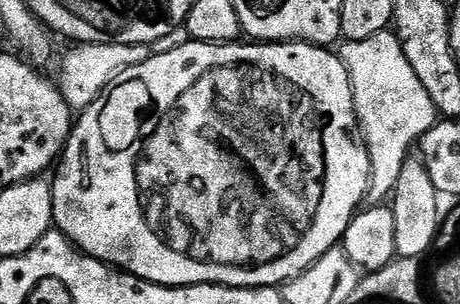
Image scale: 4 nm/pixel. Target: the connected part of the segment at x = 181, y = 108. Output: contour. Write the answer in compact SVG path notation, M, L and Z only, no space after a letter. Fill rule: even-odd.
M192 39L187 42L188 43L180 43L177 47L172 47L169 51L162 52L161 55L155 55L155 53L149 54L148 59L142 61L142 65L134 65L130 69L123 71L121 75L119 75L119 77L117 77L117 79L115 79L115 81L85 109L85 111L79 112L72 129L72 136L68 138L68 144L65 145L64 153L60 156L58 166L55 168L55 171L57 170L56 179L53 178L51 180L52 222L55 230L61 231L62 234L76 246L77 251L94 257L98 261L107 263L109 267L115 267L121 271L126 271L128 274L138 277L139 279L144 279L148 283L153 283L154 285L162 285L163 287L197 287L199 283L215 283L218 287L279 288L292 279L297 279L302 273L306 273L306 269L313 267L324 254L333 250L333 248L343 240L346 229L350 225L350 221L356 218L358 212L361 210L362 204L368 198L368 186L372 180L370 153L368 152L367 145L364 144L364 137L360 133L360 123L356 120L354 93L350 85L348 70L346 69L343 59L340 58L335 50L327 47L319 47L313 43L297 43L295 41L286 43L266 43L263 41L207 43L206 41L198 41L197 39Z

